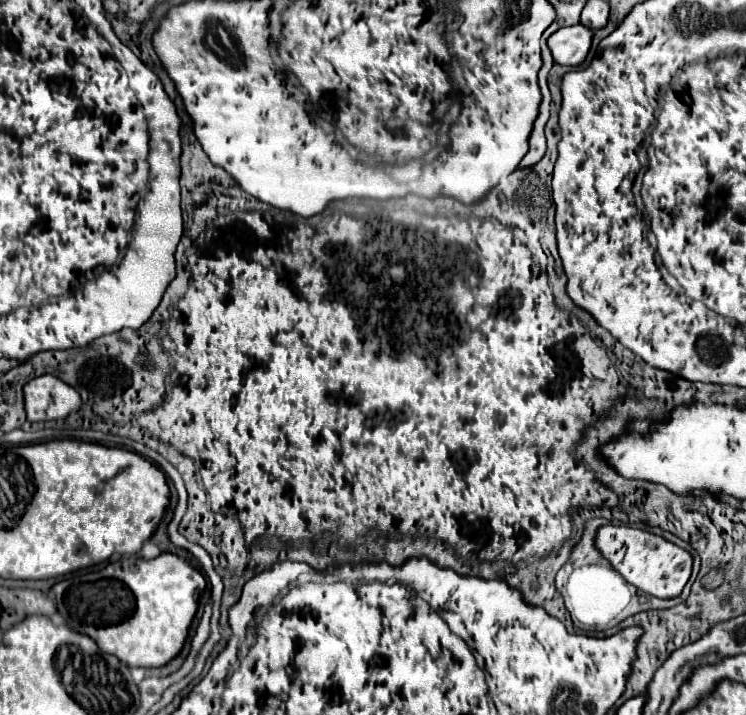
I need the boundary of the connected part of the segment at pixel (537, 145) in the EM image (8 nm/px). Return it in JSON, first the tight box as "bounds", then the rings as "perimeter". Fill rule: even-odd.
{"bounds":[521,74,551,164],"perimeter":[[[541,74],[541,92],[543,92],[543,102],[541,102],[541,108],[539,108],[539,118],[535,120],[535,130],[529,138],[529,156],[525,156],[521,162],[533,162],[537,164],[545,152],[547,152],[547,146],[545,146],[545,134],[543,134],[543,126],[545,122],[549,120],[549,104],[551,104],[551,92],[549,92],[549,86],[547,86],[547,80],[543,80],[545,74]]]}

